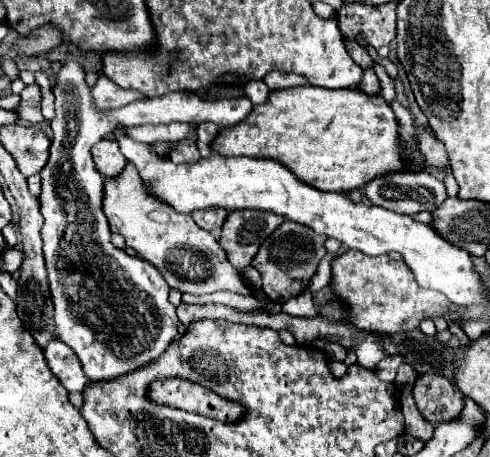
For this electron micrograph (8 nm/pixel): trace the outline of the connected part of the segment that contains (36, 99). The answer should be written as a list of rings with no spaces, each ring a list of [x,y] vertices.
[[[26,86],[20,94],[20,104],[14,108],[20,120],[30,122],[30,124],[40,124],[44,122],[44,116],[40,112],[40,88],[38,86]]]

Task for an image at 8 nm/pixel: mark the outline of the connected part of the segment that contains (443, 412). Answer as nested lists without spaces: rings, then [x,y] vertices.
[[[422,374],[414,384],[414,400],[430,422],[454,420],[464,408],[464,394],[440,374]]]

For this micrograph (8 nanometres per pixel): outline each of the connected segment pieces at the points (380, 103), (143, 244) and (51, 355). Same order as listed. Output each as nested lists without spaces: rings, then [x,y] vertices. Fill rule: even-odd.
[[[294,86],[286,90],[272,90],[268,102],[254,106],[244,122],[232,128],[220,128],[212,142],[212,150],[222,156],[248,156],[248,158],[270,158],[284,164],[298,180],[322,190],[322,192],[348,192],[364,188],[368,180],[402,170],[404,160],[398,146],[398,124],[392,108],[384,98],[368,96],[356,88],[326,90],[316,86]]]
[[[132,162],[116,180],[104,180],[104,214],[110,230],[122,234],[126,244],[132,246],[140,258],[156,266],[170,288],[194,296],[212,294],[216,290],[230,290],[242,296],[252,294],[252,288],[246,286],[240,272],[228,262],[224,248],[210,232],[196,226],[190,214],[172,212],[168,204],[160,204],[144,192],[144,184],[140,184],[140,176]],[[186,270],[194,270],[192,280],[184,276]]]
[[[50,340],[48,346],[44,348],[44,358],[52,374],[60,380],[60,384],[68,392],[84,390],[84,386],[88,384],[88,378],[80,368],[80,360],[76,360],[76,354],[66,344],[60,344],[60,340]]]

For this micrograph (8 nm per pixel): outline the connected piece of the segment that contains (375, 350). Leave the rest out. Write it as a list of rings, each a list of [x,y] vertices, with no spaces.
[[[366,332],[366,336],[360,336],[360,344],[356,344],[354,352],[358,356],[356,364],[360,364],[362,368],[368,368],[368,370],[374,370],[376,364],[384,358],[384,352],[378,344],[378,336],[370,334],[370,332]]]

